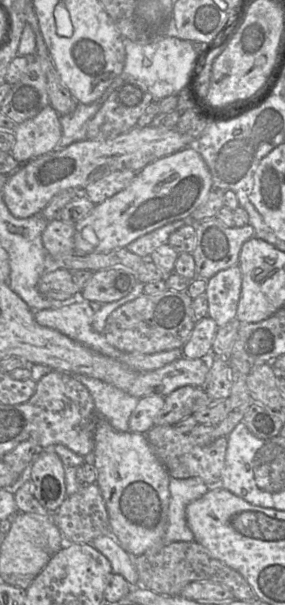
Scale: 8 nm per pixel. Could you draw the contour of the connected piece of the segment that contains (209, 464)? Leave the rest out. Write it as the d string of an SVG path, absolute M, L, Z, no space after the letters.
M163 425L153 426L146 433L146 438L170 477L176 479L198 477L209 487L219 486L228 445L226 436L214 440L209 445L199 446L190 440L188 434L179 433L173 426Z

